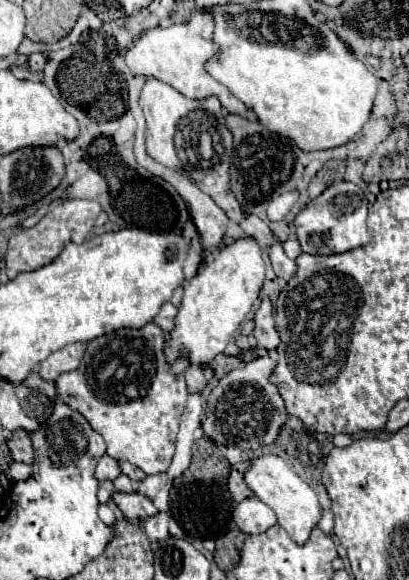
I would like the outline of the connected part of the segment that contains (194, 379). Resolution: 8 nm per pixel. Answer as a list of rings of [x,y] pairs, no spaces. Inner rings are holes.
[[[201,364],[201,366],[189,366],[185,372],[185,382],[187,382],[187,390],[189,394],[197,394],[203,392],[205,386],[215,378],[215,372],[211,370],[209,364]]]

